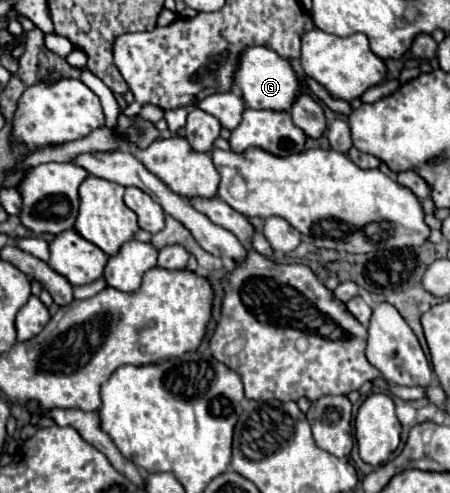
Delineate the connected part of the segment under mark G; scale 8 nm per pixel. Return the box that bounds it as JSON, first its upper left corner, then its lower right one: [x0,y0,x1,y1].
[233,46,301,110]

